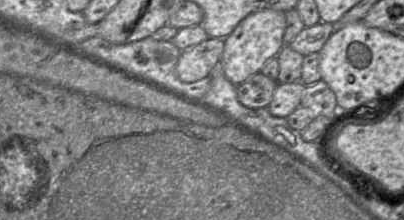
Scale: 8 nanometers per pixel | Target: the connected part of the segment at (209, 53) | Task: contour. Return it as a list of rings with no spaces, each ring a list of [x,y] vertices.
[[[207,38],[198,45],[181,52],[177,62],[177,76],[192,83],[208,76],[215,66],[220,65],[224,39]]]

